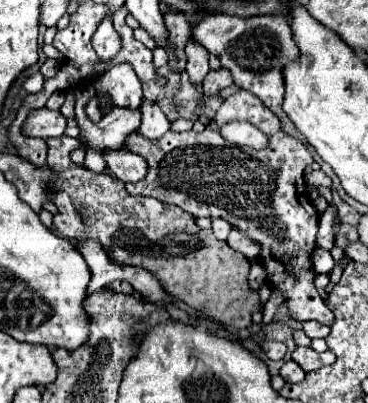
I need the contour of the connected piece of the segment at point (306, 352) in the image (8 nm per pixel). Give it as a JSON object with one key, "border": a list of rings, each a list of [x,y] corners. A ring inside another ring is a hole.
{"border":[[[296,347],[294,353],[292,353],[292,361],[296,361],[306,373],[308,371],[314,371],[314,369],[320,369],[324,365],[332,365],[336,361],[334,353],[330,351],[324,351],[324,353],[316,353],[314,349],[310,347]]]}

